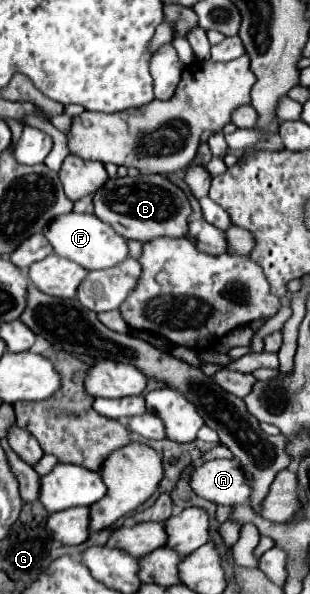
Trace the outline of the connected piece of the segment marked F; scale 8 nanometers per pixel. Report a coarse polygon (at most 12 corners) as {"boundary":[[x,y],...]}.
{"boundary":[[95,214],[57,216],[43,230],[57,256],[85,270],[119,266],[123,236]]}

